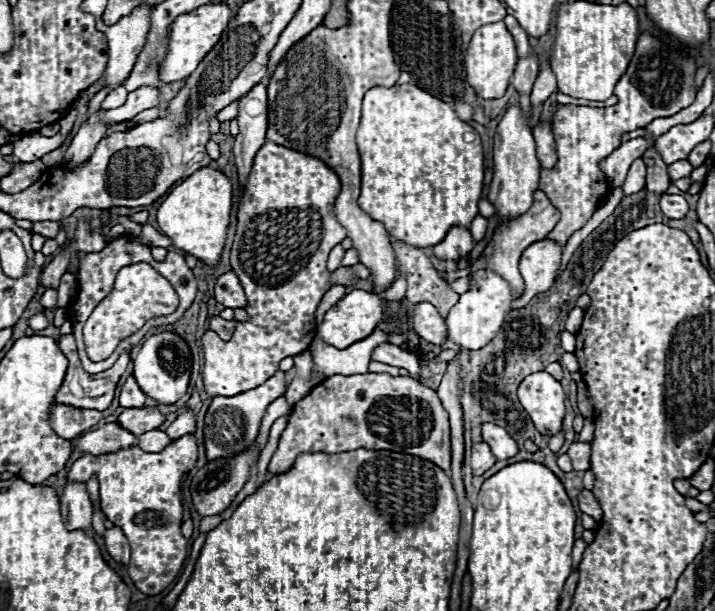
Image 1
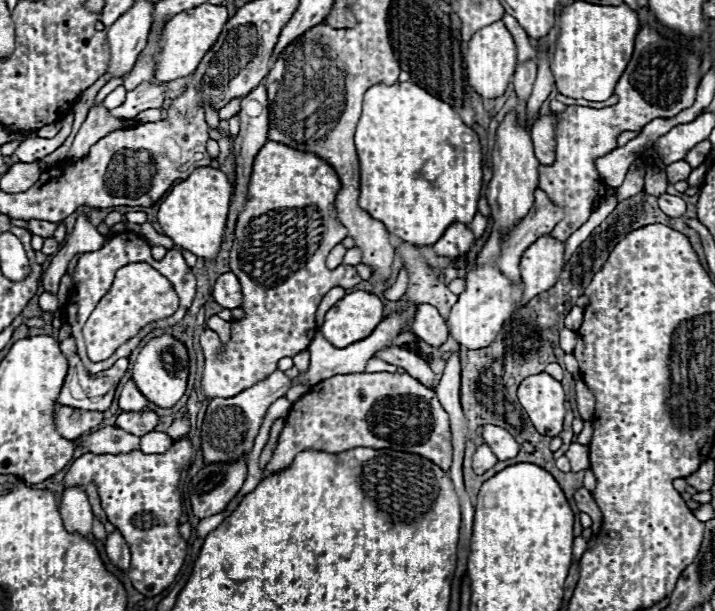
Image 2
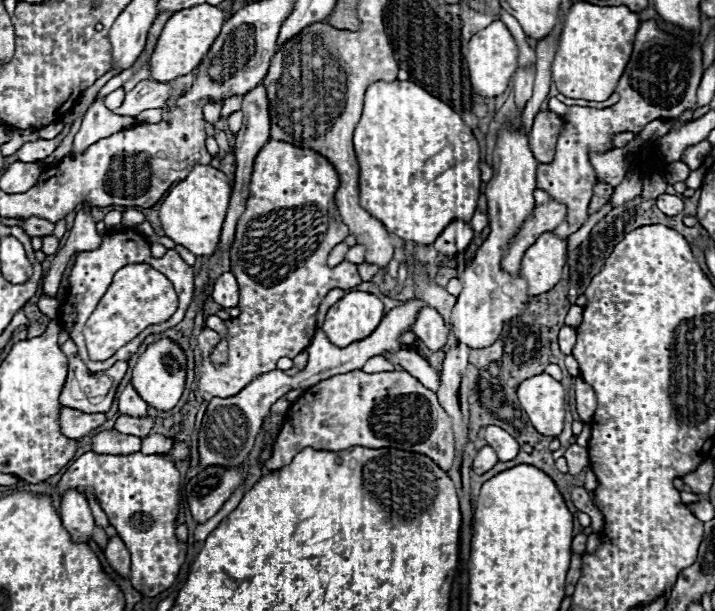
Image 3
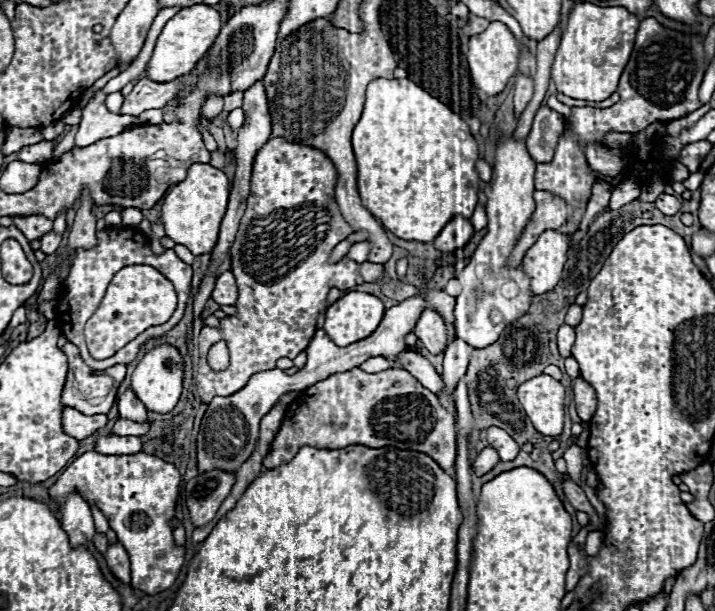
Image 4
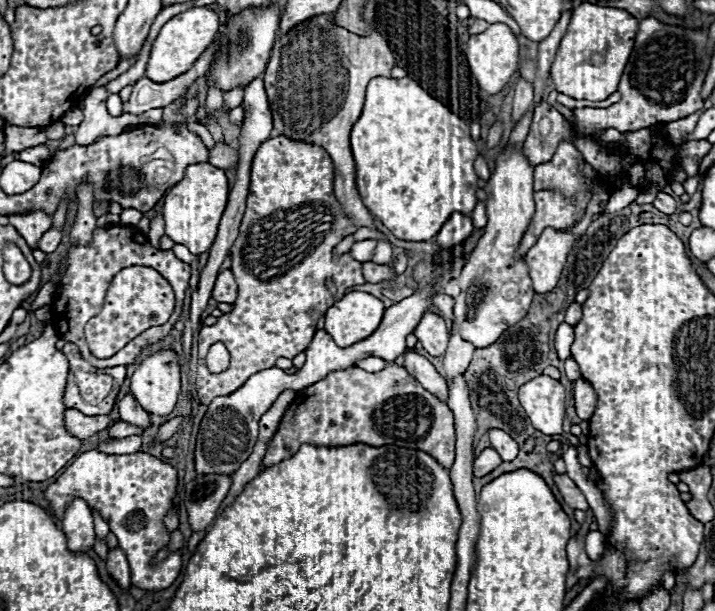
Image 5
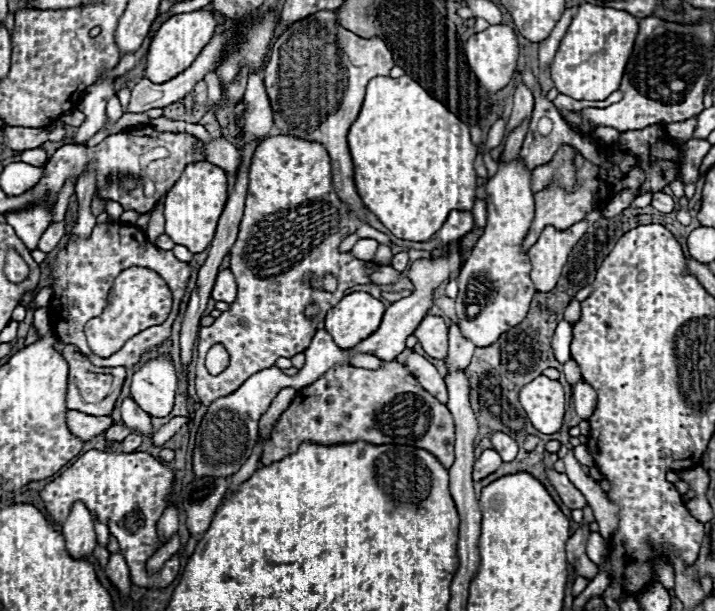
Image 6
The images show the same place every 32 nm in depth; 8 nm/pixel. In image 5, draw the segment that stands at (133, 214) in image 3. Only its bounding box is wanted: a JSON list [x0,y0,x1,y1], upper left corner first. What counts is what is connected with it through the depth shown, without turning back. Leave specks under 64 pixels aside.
[120,209,143,226]

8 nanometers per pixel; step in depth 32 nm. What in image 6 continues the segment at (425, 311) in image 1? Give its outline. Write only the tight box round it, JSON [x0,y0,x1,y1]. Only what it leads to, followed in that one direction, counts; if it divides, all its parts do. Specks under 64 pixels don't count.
[414,316,448,360]

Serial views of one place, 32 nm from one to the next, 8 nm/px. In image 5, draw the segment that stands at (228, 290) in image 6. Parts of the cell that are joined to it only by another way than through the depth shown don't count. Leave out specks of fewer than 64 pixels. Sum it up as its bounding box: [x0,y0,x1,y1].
[212,270,236,304]

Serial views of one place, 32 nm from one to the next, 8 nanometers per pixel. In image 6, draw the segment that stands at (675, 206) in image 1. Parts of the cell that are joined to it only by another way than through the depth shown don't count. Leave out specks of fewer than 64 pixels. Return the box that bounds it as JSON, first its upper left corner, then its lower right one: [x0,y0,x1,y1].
[652,192,676,214]

